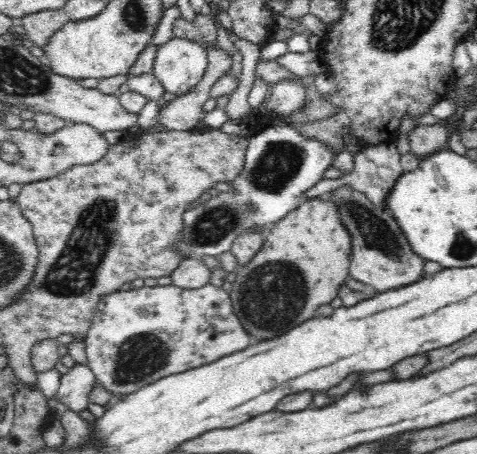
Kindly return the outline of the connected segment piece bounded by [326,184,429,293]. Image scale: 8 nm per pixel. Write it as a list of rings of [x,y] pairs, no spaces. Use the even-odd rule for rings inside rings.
[[[347,184],[328,192],[326,201],[334,203],[340,221],[351,237],[353,254],[349,276],[381,293],[418,281],[428,269],[429,263],[412,251],[406,236],[384,205],[374,204],[363,192],[358,192]]]

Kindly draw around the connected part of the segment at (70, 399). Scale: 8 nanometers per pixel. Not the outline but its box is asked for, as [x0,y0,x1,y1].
[57,362,97,413]

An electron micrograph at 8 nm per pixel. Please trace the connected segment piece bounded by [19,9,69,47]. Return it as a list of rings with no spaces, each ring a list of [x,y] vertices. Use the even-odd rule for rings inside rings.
[[[64,9],[45,10],[21,18],[20,24],[26,29],[26,37],[36,46],[44,46],[50,37],[69,21]]]

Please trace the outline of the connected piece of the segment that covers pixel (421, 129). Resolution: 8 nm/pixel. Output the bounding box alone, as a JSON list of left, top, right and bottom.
[411,124,450,158]

